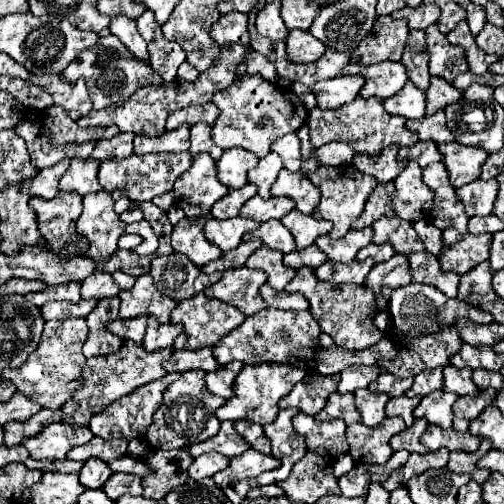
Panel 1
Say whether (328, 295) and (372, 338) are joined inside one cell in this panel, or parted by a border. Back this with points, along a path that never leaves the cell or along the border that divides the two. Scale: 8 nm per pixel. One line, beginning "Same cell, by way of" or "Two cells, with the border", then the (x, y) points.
Same cell, by way of (361, 340)

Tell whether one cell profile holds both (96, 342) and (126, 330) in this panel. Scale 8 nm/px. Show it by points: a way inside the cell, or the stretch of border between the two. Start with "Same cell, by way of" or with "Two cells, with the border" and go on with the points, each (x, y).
Two cells, with the border (110, 322), (106, 323), (107, 330), (115, 334), (116, 337), (122, 338), (124, 341)

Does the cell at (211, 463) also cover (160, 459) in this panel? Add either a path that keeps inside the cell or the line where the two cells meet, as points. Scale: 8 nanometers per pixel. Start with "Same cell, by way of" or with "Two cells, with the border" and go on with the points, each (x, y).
Two cells, with the border (190, 479), (190, 476), (188, 475), (188, 469), (189, 466), (193, 463), (194, 459)

